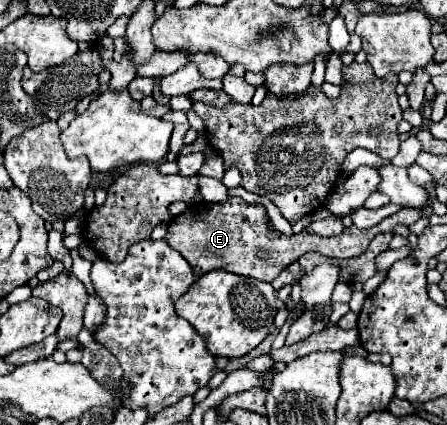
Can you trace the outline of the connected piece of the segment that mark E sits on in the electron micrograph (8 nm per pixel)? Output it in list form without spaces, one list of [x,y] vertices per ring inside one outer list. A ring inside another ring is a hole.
[[[229,197],[223,203],[195,203],[185,213],[173,217],[167,227],[165,241],[169,247],[173,247],[185,257],[185,261],[191,265],[197,277],[213,269],[225,269],[237,275],[261,281],[273,281],[281,273],[281,269],[297,261],[307,251],[317,251],[325,257],[339,257],[339,259],[357,257],[367,249],[367,245],[377,233],[393,231],[397,225],[411,227],[421,217],[423,213],[419,209],[403,207],[401,211],[385,217],[381,223],[377,223],[371,229],[357,229],[355,225],[351,225],[345,227],[343,233],[335,237],[317,237],[317,235],[307,235],[305,231],[291,237],[285,235],[275,237],[269,231],[263,205],[249,205],[241,197]]]

